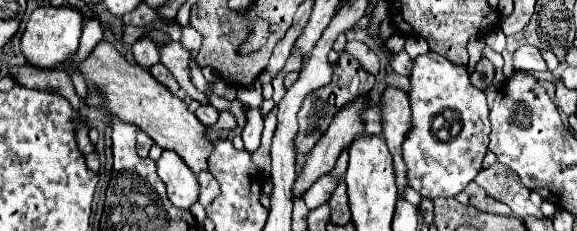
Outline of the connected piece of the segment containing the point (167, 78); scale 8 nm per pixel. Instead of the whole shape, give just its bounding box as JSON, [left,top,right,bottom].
[150,63,180,93]

